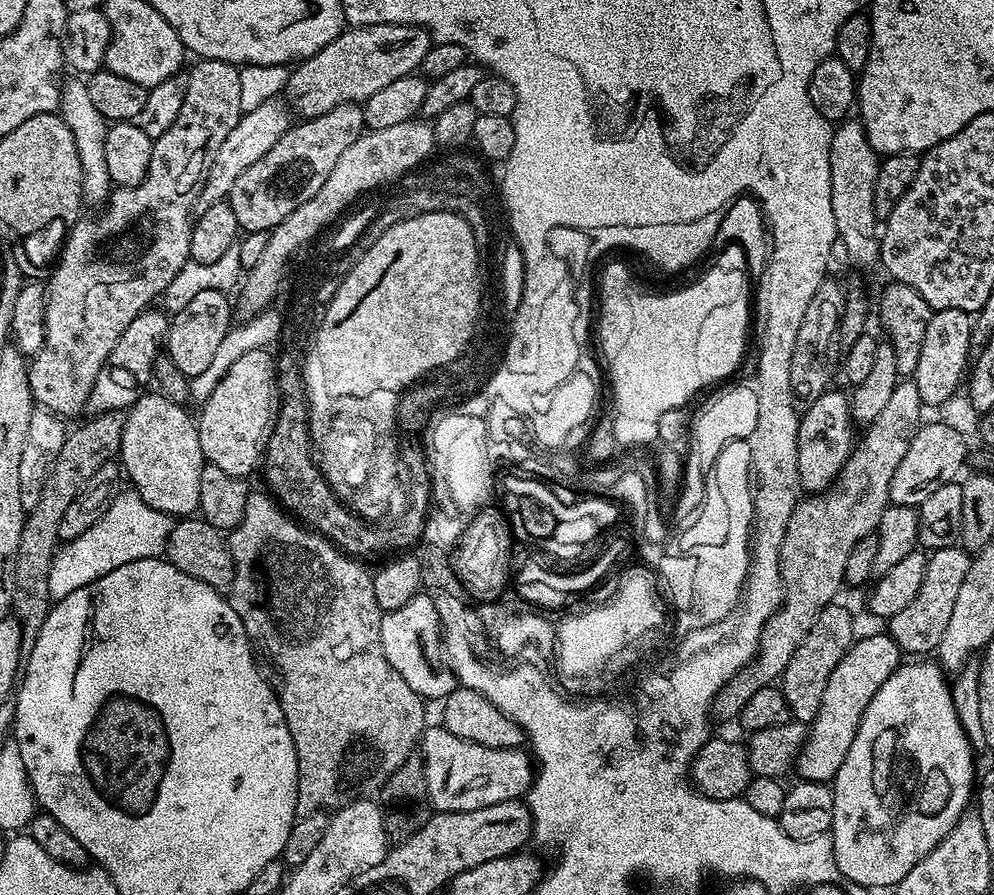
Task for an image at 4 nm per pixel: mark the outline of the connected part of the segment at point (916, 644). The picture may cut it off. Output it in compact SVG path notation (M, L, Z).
M963 547L937 548L928 556L926 578L922 578L922 586L918 595L886 622L887 635L892 637L901 653L909 657L920 658L925 654L935 653L942 642L942 633L950 622L950 614L954 614L954 602L958 599L958 590L966 578L966 570L970 570L972 556Z

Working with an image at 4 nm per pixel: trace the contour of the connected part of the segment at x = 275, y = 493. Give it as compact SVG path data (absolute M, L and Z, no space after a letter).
M294 344L286 352L278 352L276 361L276 387L280 393L280 409L276 415L276 425L270 434L270 442L264 451L262 473L268 479L267 487L271 495L301 525L307 526L311 531L332 541L341 552L353 558L365 558L375 552L382 551L390 538L377 532L365 531L356 520L345 515L345 510L336 507L336 502L329 495L324 481L320 480L321 473L310 460L305 444L305 414L303 393L300 389L300 376L298 376L298 350Z

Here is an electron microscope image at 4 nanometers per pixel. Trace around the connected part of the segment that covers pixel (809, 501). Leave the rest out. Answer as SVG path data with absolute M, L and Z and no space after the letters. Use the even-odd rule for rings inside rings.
M910 378L901 379L894 386L894 394L886 407L880 411L878 418L874 418L872 424L863 429L864 437L859 437L855 443L846 466L836 477L836 483L827 492L808 494L796 505L794 514L790 514L790 522L786 522L786 534L780 540L780 577L784 587L784 602L770 619L764 624L764 628L758 635L758 647L752 663L745 664L736 675L731 676L720 687L720 692L712 699L711 715L720 720L735 721L740 715L742 706L750 702L750 698L763 688L769 687L773 682L779 681L780 676L786 670L786 662L794 658L794 650L798 650L798 642L810 634L810 626L822 614L826 605L833 603L845 587L844 575L846 574L846 561L850 559L850 550L854 550L857 542L862 538L873 535L882 522L882 514L889 506L888 491L890 490L890 478L894 478L894 470L898 470L898 462L902 462L906 455L906 449L910 446L910 438L914 438L917 428L922 423L922 405L918 398L918 386Z

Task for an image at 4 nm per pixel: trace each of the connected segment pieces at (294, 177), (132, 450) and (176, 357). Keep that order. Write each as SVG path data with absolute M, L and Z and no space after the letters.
M359 104L334 106L334 110L316 116L313 120L301 119L296 123L289 126L286 134L282 134L282 138L278 138L278 142L274 142L274 146L270 146L270 150L266 150L266 154L262 154L262 158L254 162L254 166L247 168L228 191L228 205L234 210L245 233L271 232L278 226L278 222L282 222L282 218L286 218L286 214L294 214L294 210L298 210L298 206L302 206L306 198L314 198L322 182L326 182L330 170L334 170L334 162L342 158L342 150L346 150L346 146L350 146L352 140L363 136L366 131L364 110Z
M149 390L139 396L131 408L127 409L118 455L123 475L132 483L129 485L141 496L143 502L171 518L188 518L199 509L198 481L202 479L206 463L196 429L197 421L193 413L191 416L184 407L183 403L172 400L160 390Z
M216 289L201 290L171 317L166 337L166 356L185 378L202 374L210 367L218 346L222 346L222 338L226 338L234 326L232 304L228 298Z

